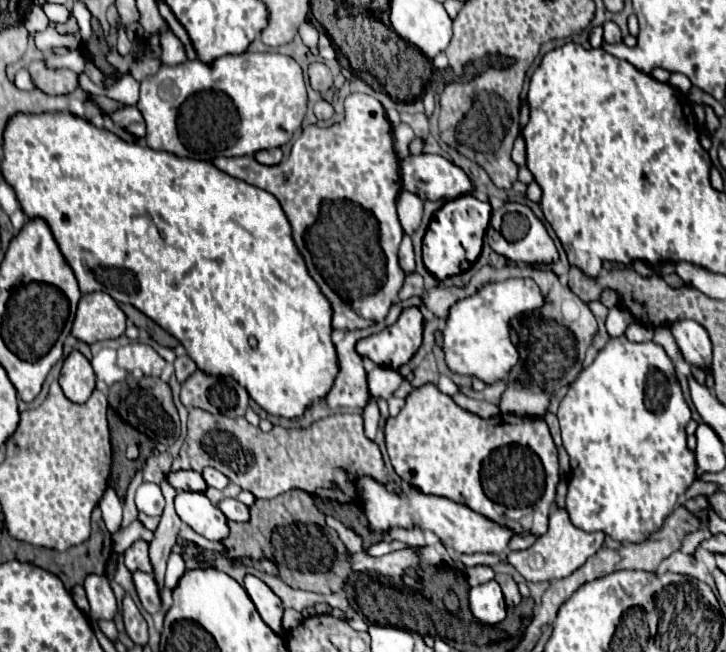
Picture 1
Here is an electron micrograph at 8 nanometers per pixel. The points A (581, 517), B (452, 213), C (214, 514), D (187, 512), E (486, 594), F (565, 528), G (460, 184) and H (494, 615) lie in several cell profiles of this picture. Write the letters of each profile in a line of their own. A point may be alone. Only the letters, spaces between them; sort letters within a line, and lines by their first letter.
A
B
C D
E H
F
G

